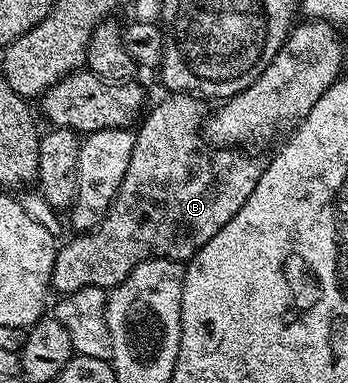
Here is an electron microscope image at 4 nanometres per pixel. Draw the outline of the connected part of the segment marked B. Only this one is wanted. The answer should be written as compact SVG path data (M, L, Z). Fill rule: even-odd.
M167 94L164 97L164 100L151 113L148 111L142 117L141 123L135 132L133 154L129 158L129 170L125 170L125 178L117 190L115 201L109 206L109 210L103 215L103 219L99 221L99 225L92 228L90 232L81 232L72 235L72 240L64 248L62 245L56 251L55 265L53 266L53 274L51 275L51 288L54 291L57 290L56 293L66 294L68 292L76 292L77 290L85 290L86 288L113 289L121 282L125 282L127 275L143 260L178 260L180 262L190 260L192 256L197 254L197 250L201 250L201 246L205 246L205 242L209 242L209 238L213 238L213 234L217 234L217 230L221 230L221 226L225 226L225 222L229 222L229 218L233 218L233 214L237 214L237 210L241 210L241 206L245 206L249 194L253 194L253 190L259 181L260 165L257 166L249 157L242 156L239 153L242 151L232 150L227 146L216 147L214 149L215 153L210 156L203 149L205 140L201 135L201 129L205 124L205 111L203 112L202 106L199 105L202 103L190 94Z

